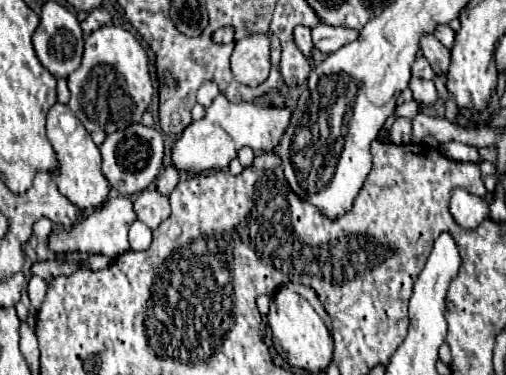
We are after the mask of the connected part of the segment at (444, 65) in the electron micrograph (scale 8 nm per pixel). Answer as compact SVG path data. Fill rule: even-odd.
M425 36L421 38L421 50L423 50L423 56L429 60L433 72L437 76L447 76L447 70L449 70L449 50L445 46L441 46L441 42L437 42L435 36Z

